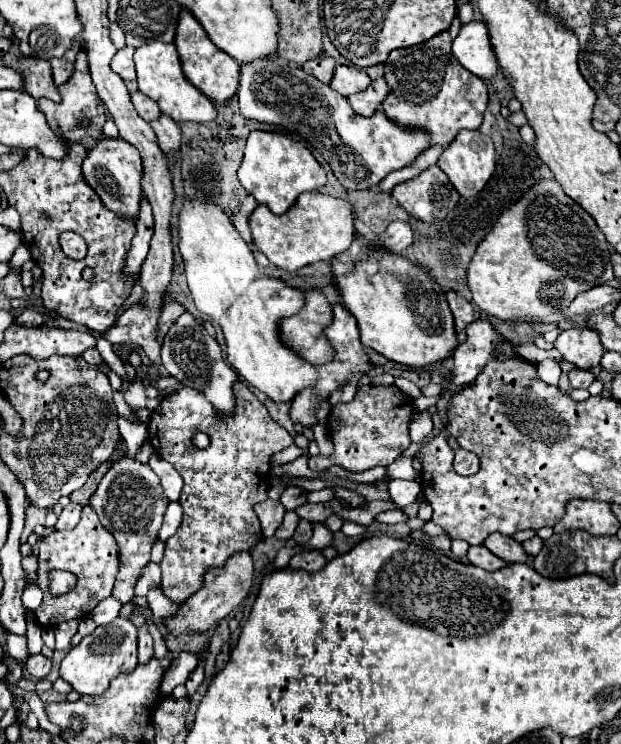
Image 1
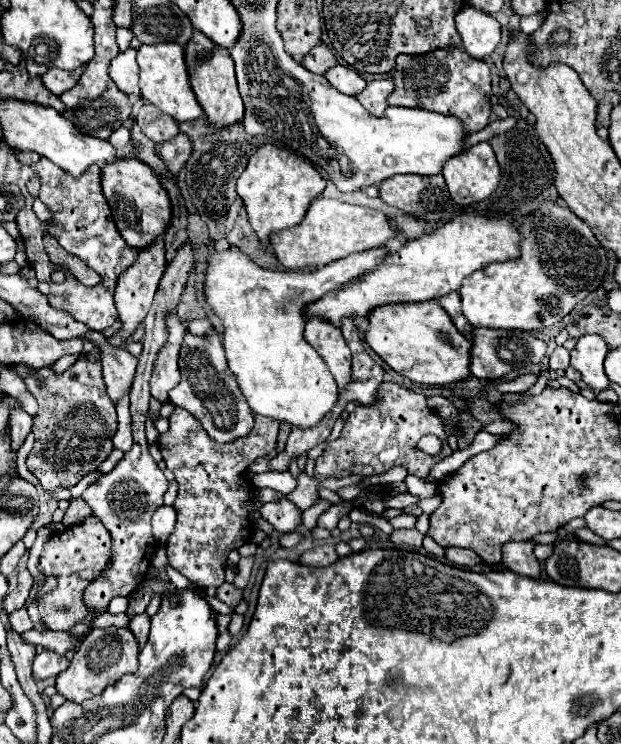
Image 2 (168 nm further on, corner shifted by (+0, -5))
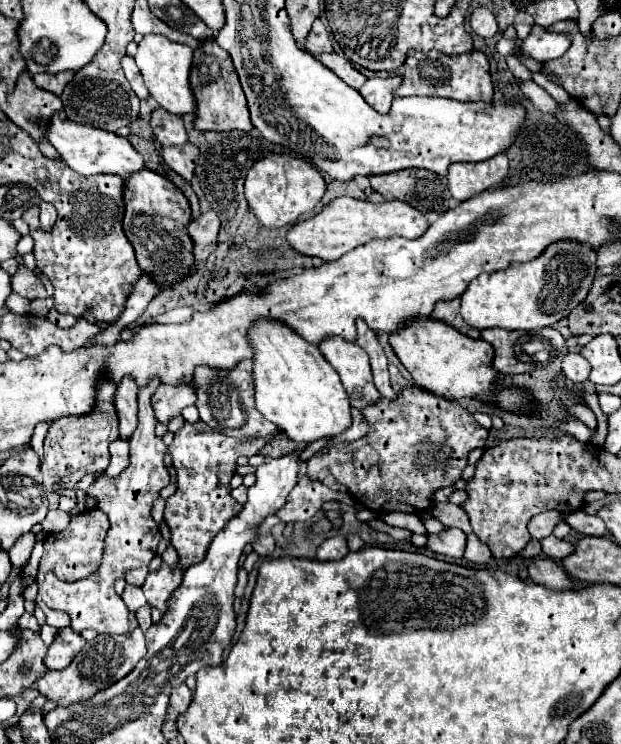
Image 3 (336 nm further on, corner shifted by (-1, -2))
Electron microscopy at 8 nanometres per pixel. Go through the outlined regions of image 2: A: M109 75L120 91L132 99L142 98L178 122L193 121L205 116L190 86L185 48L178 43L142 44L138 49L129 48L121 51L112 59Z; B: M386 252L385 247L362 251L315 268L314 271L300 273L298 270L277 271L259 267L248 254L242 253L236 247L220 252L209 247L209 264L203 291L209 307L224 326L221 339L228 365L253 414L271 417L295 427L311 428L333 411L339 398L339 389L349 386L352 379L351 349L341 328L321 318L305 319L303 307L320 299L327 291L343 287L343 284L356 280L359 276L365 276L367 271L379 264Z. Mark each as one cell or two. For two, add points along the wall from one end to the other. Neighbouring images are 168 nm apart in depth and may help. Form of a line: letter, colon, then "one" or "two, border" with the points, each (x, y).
A: two, border (137, 49), (135, 61), (138, 67), (138, 87), (141, 97)
B: two, border (307, 320), (304, 323), (303, 337), (329, 368), (339, 388)

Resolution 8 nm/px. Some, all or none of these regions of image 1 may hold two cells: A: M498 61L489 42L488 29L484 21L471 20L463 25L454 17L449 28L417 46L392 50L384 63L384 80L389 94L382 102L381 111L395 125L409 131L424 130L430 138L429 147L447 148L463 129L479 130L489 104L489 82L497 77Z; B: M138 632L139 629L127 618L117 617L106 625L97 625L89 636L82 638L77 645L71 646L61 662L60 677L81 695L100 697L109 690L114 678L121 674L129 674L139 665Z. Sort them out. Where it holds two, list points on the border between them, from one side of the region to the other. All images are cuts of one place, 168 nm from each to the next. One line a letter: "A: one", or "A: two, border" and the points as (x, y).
A: two, border (463, 25), (451, 43), (451, 52), (464, 68), (488, 84)
B: one

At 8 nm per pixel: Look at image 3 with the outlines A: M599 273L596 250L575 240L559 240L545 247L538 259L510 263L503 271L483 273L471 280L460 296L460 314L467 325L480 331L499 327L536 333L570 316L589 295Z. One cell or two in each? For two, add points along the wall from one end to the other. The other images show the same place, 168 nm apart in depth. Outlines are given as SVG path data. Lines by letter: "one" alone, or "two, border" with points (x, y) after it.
A: one

